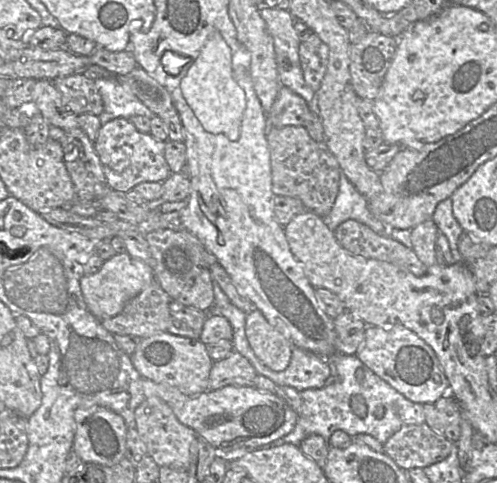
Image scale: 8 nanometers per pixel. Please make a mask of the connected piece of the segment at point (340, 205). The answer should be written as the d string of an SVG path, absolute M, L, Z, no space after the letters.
M341 170L338 195L331 211L327 216L323 217L323 220L330 230L335 231L341 223L348 219L364 223L382 236L391 236L394 240L410 249L413 247L411 230L390 229L385 223L377 219L368 207L368 200Z

